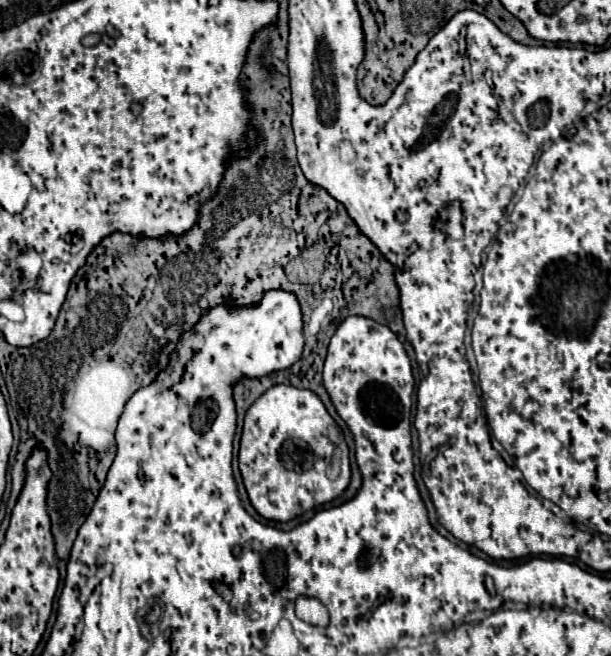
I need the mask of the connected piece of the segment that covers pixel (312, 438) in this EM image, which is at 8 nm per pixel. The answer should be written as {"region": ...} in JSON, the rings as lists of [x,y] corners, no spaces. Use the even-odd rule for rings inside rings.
{"region":[[[273,385],[249,407],[239,447],[239,469],[251,505],[261,517],[273,521],[289,521],[317,505],[333,501],[345,491],[351,479],[349,449],[339,425],[313,391],[291,385]],[[287,439],[309,443],[313,451],[311,469],[293,471],[285,467],[279,451]],[[333,469],[339,469],[337,479],[333,479]]]}

